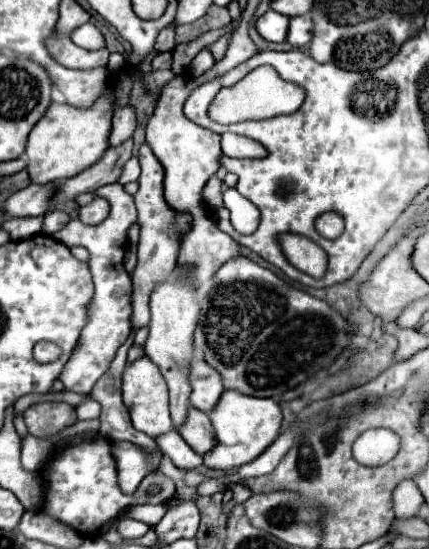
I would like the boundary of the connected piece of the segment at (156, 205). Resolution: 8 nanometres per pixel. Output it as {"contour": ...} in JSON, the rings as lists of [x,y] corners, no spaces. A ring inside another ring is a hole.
{"contour":[[[143,143],[139,147],[139,163],[141,163],[141,177],[139,177],[139,191],[135,193],[135,205],[139,211],[139,261],[135,271],[131,273],[131,281],[133,281],[133,293],[131,293],[131,305],[133,305],[133,313],[131,313],[131,329],[137,331],[141,327],[149,325],[149,297],[153,293],[153,289],[161,283],[165,283],[169,279],[169,275],[173,273],[175,265],[177,265],[177,253],[179,253],[179,235],[183,231],[187,231],[189,227],[189,219],[187,217],[177,217],[171,207],[165,203],[163,197],[163,165],[159,163],[159,159],[153,155],[151,147],[147,143]]]}

